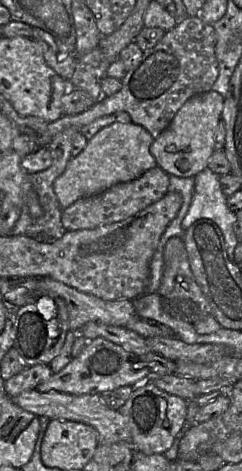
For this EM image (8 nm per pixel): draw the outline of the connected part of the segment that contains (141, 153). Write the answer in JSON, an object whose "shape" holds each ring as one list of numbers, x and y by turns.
{"shape":[[113,123,102,128,87,142,77,156,72,157,64,170,53,182,53,190,62,209,78,199,99,194,112,186,140,178,146,171,157,166,150,152,154,139,142,126,130,123]]}

